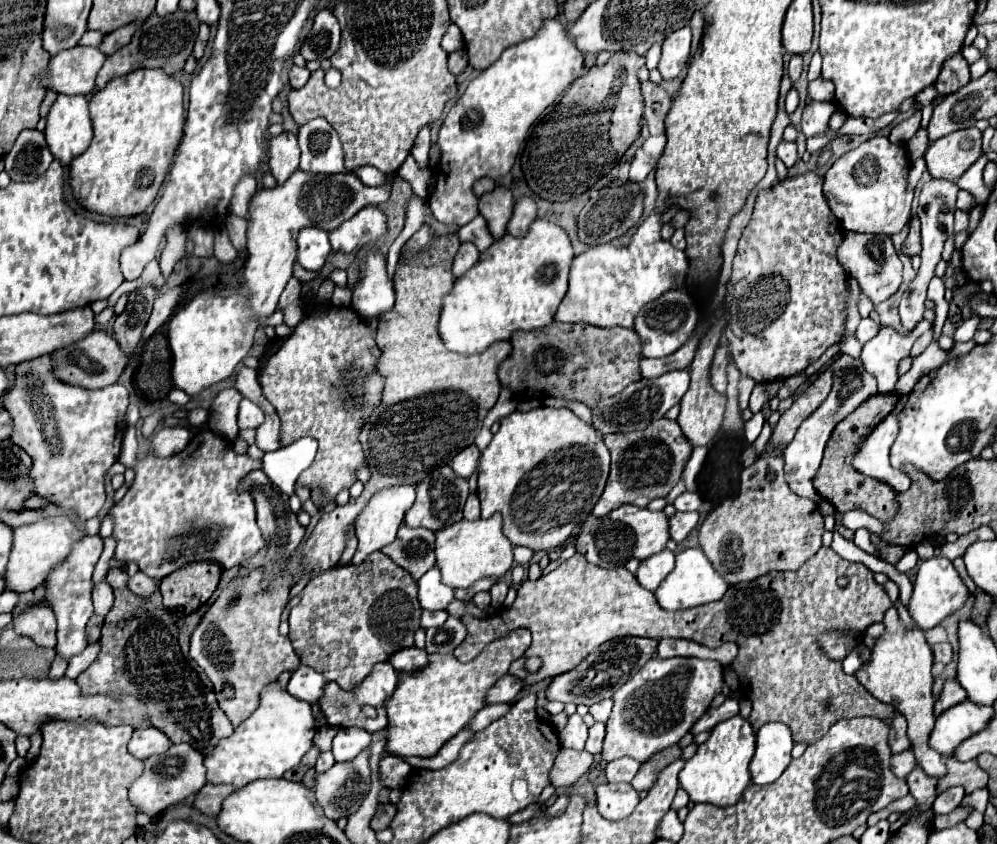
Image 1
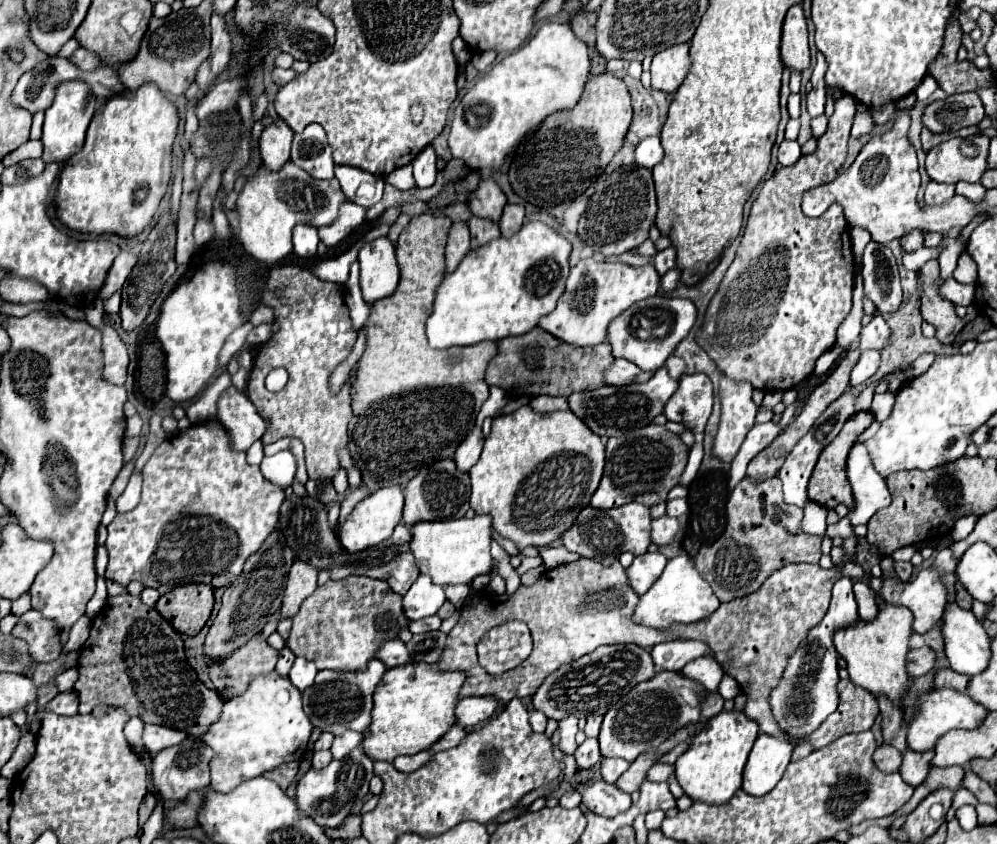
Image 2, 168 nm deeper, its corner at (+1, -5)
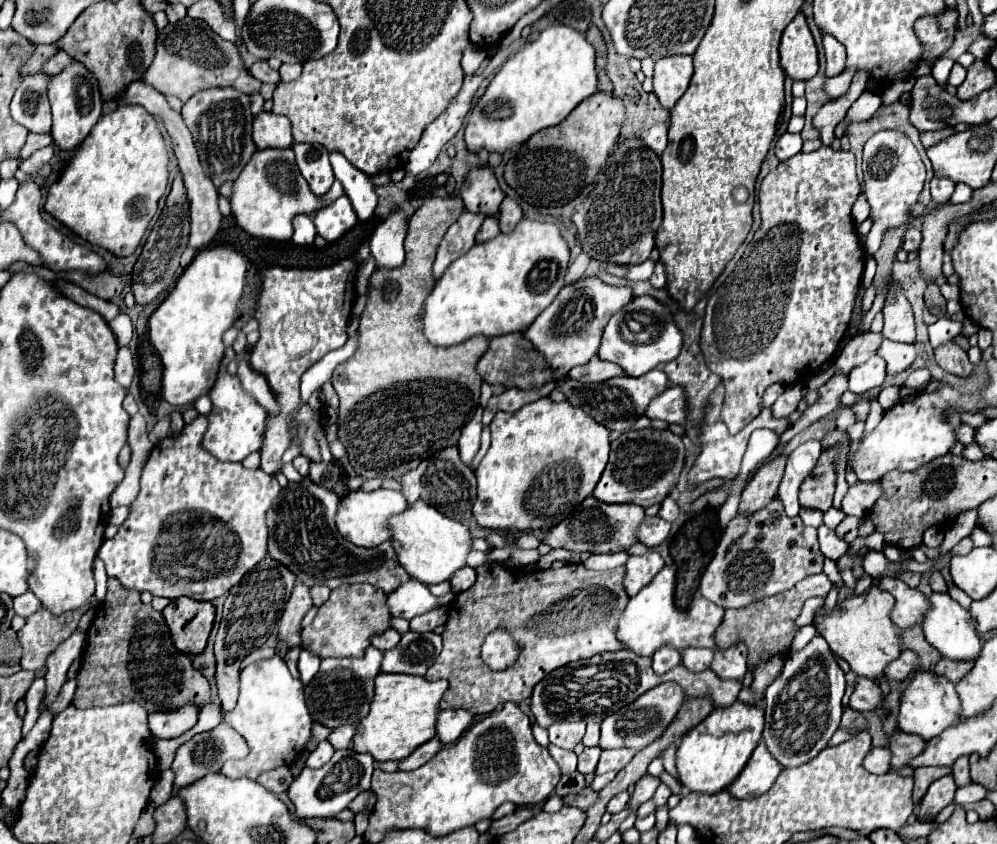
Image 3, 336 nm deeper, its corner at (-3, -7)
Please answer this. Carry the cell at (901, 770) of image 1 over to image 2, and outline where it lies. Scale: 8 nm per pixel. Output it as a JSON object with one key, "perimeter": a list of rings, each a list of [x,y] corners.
{"perimeter":[[[880,745],[874,753],[874,763],[884,773],[898,773],[902,765],[902,751],[892,745]]]}

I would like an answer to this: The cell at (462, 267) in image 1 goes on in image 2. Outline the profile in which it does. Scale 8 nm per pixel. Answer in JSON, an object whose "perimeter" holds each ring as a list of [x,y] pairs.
{"perimeter":[[[454,223],[448,235],[448,245],[446,245],[446,269],[448,273],[452,273],[462,257],[466,255],[466,251],[470,251],[470,233],[466,223]]]}

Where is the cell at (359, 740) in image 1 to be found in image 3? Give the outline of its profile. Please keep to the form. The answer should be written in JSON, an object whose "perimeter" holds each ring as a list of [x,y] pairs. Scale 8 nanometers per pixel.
{"perimeter":[[[346,725],[346,727],[336,727],[332,729],[332,733],[328,735],[328,743],[334,747],[334,749],[348,749],[350,743],[352,743],[352,737],[354,737],[356,729]]]}

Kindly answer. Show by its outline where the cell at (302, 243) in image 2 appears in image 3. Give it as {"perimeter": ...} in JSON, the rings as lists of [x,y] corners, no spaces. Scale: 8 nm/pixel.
{"perimeter":[[[296,215],[296,219],[292,221],[292,227],[294,227],[292,241],[296,245],[312,245],[312,241],[316,237],[316,227],[310,217],[312,215]]]}

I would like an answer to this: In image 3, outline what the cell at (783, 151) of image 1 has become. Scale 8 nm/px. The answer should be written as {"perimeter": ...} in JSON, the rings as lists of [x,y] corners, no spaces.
{"perimeter":[[[784,133],[784,135],[776,141],[776,157],[778,157],[780,161],[790,159],[792,155],[800,153],[800,149],[802,149],[802,139],[800,139],[800,135],[796,135],[796,133]]]}

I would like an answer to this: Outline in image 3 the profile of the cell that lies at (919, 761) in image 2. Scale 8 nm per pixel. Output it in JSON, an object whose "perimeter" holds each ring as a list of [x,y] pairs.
{"perimeter":[[[896,729],[890,737],[890,751],[892,751],[892,769],[900,769],[900,767],[906,767],[908,761],[912,757],[916,757],[922,749],[926,747],[924,739],[918,737],[918,735],[910,735],[910,733],[904,733],[900,729]]]}

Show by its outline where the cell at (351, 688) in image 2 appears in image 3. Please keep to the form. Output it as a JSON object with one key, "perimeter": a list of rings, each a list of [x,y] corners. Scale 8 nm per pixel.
{"perimeter":[[[368,647],[366,655],[358,659],[322,659],[318,675],[304,687],[304,697],[308,711],[314,721],[336,729],[340,725],[358,725],[370,711],[370,701],[374,695],[374,677],[380,673],[382,653],[376,647]]]}

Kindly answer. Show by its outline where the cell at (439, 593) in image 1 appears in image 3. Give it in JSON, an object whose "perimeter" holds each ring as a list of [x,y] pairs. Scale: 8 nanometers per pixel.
{"perimeter":[[[410,579],[410,581],[402,583],[394,593],[388,595],[386,605],[388,605],[392,617],[402,617],[402,619],[410,621],[412,617],[422,615],[432,609],[440,609],[440,607],[446,609],[452,603],[452,599],[454,599],[454,593],[434,597],[424,583]]]}

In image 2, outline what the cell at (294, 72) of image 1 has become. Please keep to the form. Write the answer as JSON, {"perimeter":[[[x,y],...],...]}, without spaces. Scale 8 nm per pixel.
{"perimeter":[[[274,69],[272,71],[272,79],[278,87],[284,87],[288,81],[292,81],[298,73],[294,73],[294,69]]]}

